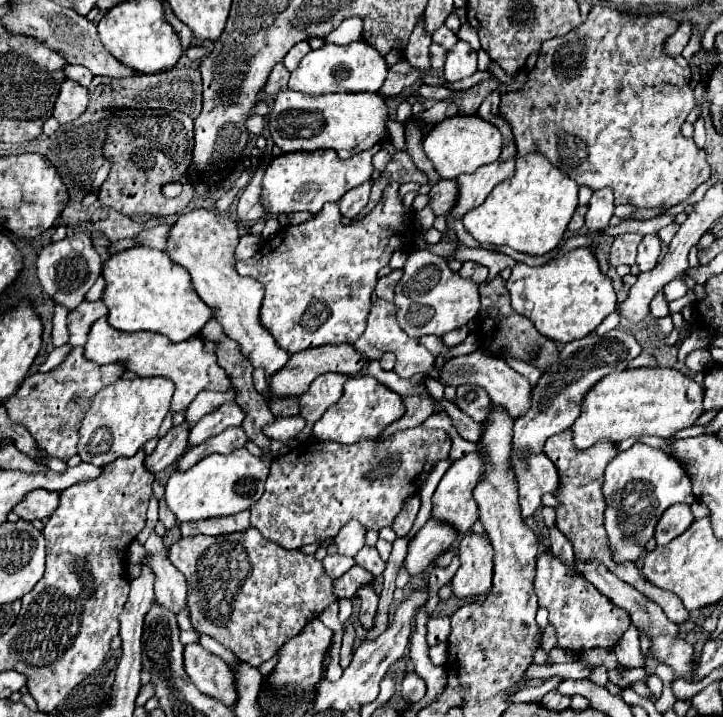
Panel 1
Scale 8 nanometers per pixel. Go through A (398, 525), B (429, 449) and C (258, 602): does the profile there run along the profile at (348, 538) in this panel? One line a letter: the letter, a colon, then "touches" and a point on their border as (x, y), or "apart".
A: apart
B: touches (351, 520)
C: apart

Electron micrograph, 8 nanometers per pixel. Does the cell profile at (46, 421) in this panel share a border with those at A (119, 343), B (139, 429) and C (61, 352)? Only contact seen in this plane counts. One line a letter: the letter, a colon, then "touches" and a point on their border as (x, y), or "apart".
A: touches (94, 361)
B: touches (88, 409)
C: touches (58, 363)

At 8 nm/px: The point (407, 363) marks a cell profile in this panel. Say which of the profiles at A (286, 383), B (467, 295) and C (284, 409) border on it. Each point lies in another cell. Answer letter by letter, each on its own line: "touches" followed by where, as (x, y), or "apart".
A: touches (359, 352)
B: touches (400, 326)
C: apart

